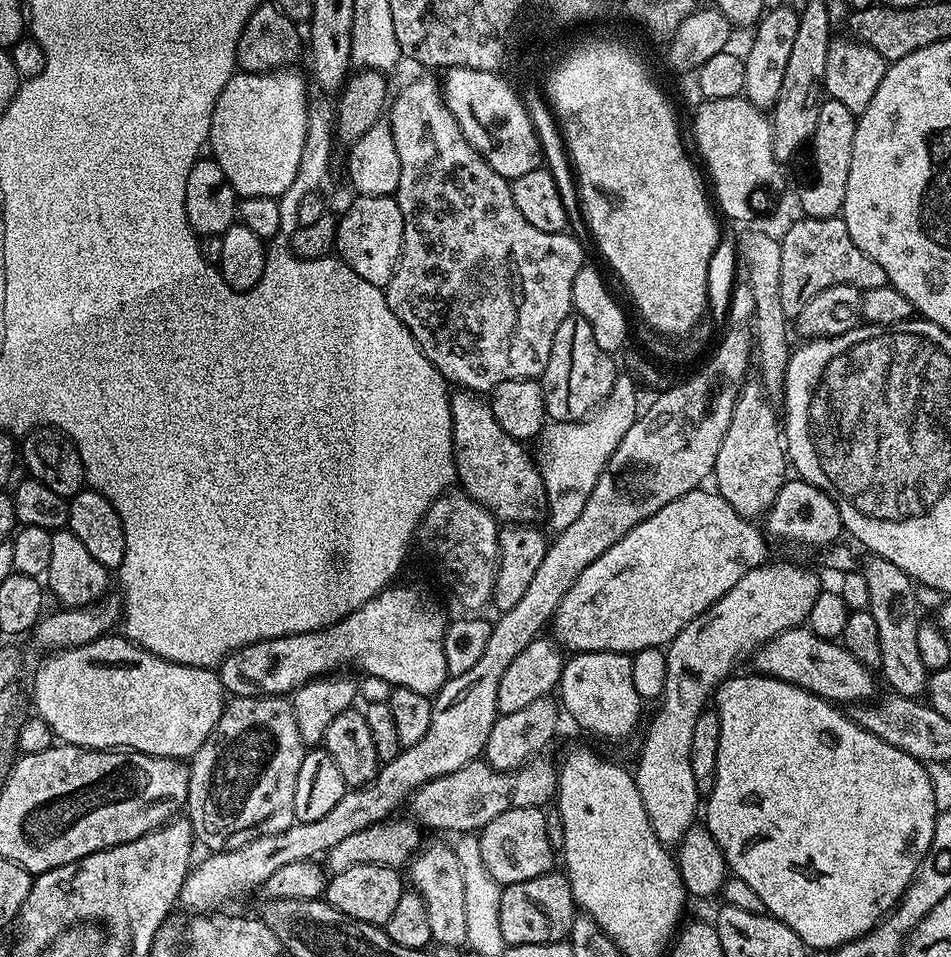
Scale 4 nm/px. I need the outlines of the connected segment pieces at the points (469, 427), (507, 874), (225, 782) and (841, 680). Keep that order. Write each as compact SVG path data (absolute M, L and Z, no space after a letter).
M456 390L450 396L452 453L456 459L458 484L472 499L484 505L504 524L530 524L548 511L548 495L537 463L528 457L521 441L510 438L492 413L483 395Z
M511 808L498 818L481 828L479 833L482 846L482 860L497 884L517 884L530 878L538 878L542 874L553 871L552 856L554 850L550 846L550 838L546 832L546 818L540 808Z
M232 696L224 705L224 712L218 718L210 738L202 742L196 755L191 757L188 769L188 802L186 805L187 819L192 822L192 829L197 841L200 840L212 852L228 852L231 848L246 846L246 842L254 842L254 838L262 838L266 834L285 832L290 825L297 823L294 814L294 790L298 786L298 770L302 770L302 758L306 745L298 730L298 718L294 716L291 699L284 696Z
M807 626L791 628L778 634L756 649L755 660L757 673L796 684L807 692L813 692L824 702L855 706L871 701L877 695L876 680L872 677L873 669L869 665L858 662L858 658L854 658L854 654L850 654L850 650L846 650L843 643L823 640Z

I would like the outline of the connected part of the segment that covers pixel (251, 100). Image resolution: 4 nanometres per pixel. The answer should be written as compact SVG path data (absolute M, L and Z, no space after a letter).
M240 70L218 94L207 143L210 148L212 144L211 159L216 161L237 197L279 198L294 182L294 174L298 174L310 115L309 81L306 76L304 81L302 73L292 71L296 70L280 70L275 74Z

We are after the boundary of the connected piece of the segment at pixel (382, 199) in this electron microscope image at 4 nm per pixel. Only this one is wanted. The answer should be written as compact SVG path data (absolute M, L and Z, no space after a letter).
M357 195L355 199L356 201L345 210L344 217L339 217L336 225L334 248L339 259L343 260L346 266L350 266L350 270L354 270L354 274L358 274L358 278L366 278L366 282L384 288L395 274L396 263L400 260L400 247L402 246L402 234L404 233L401 210L392 196Z

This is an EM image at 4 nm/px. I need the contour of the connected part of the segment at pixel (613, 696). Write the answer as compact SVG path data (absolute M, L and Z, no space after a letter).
M578 652L565 663L558 700L578 727L612 740L620 740L635 730L640 720L640 692L636 689L632 660L631 655L622 652Z

